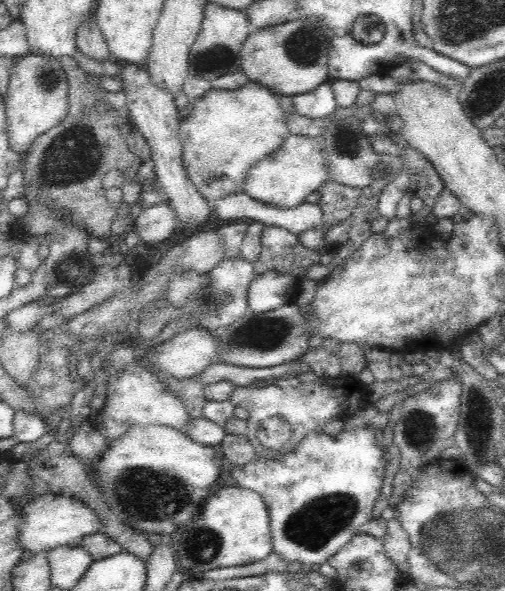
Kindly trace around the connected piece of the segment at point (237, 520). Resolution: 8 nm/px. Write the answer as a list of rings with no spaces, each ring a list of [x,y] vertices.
[[[227,485],[214,491],[206,501],[195,517],[179,527],[181,535],[173,541],[174,555],[183,567],[209,571],[255,563],[272,553],[269,510],[257,492]]]

